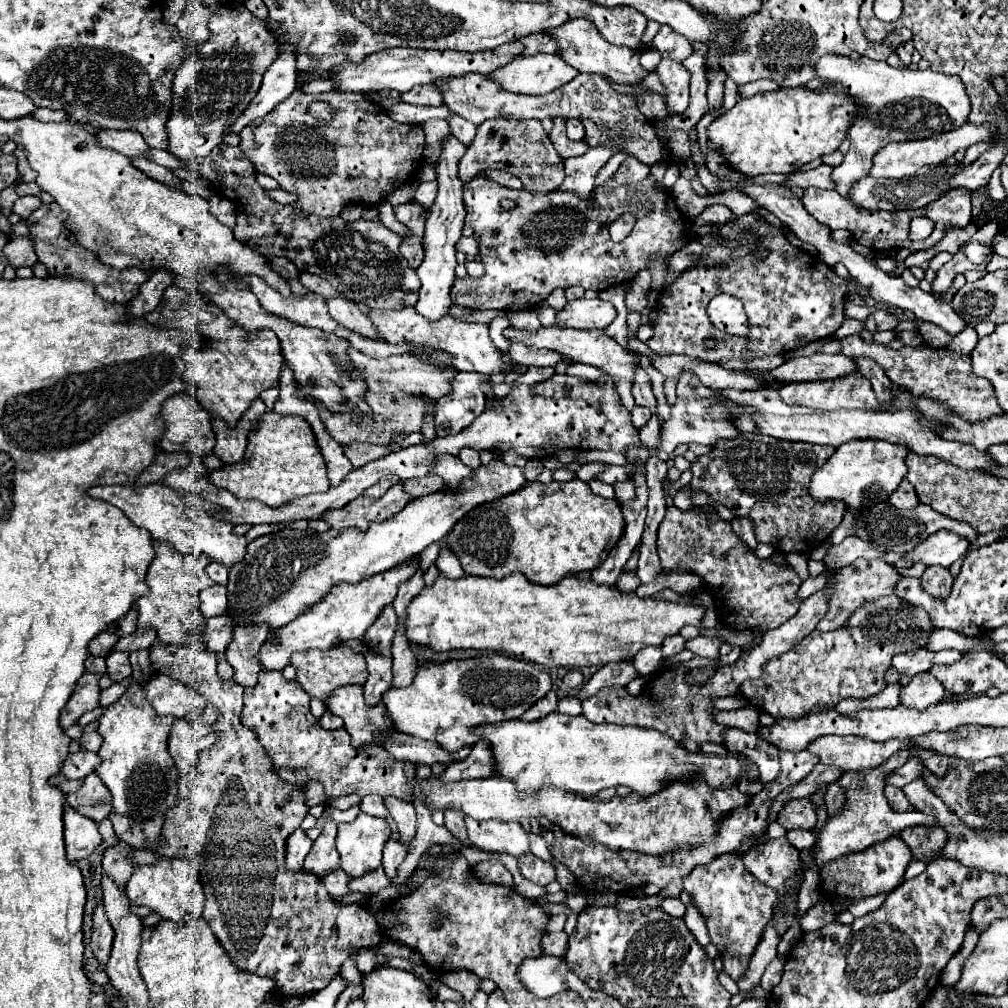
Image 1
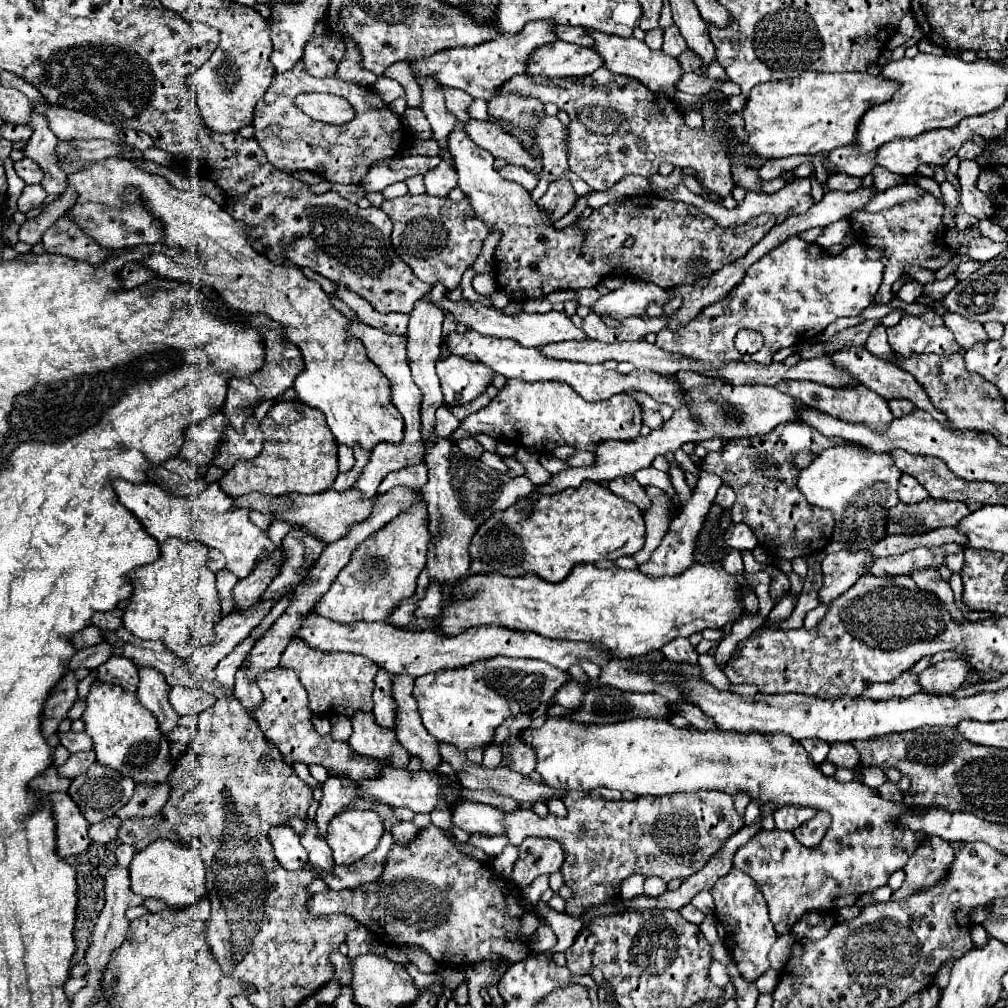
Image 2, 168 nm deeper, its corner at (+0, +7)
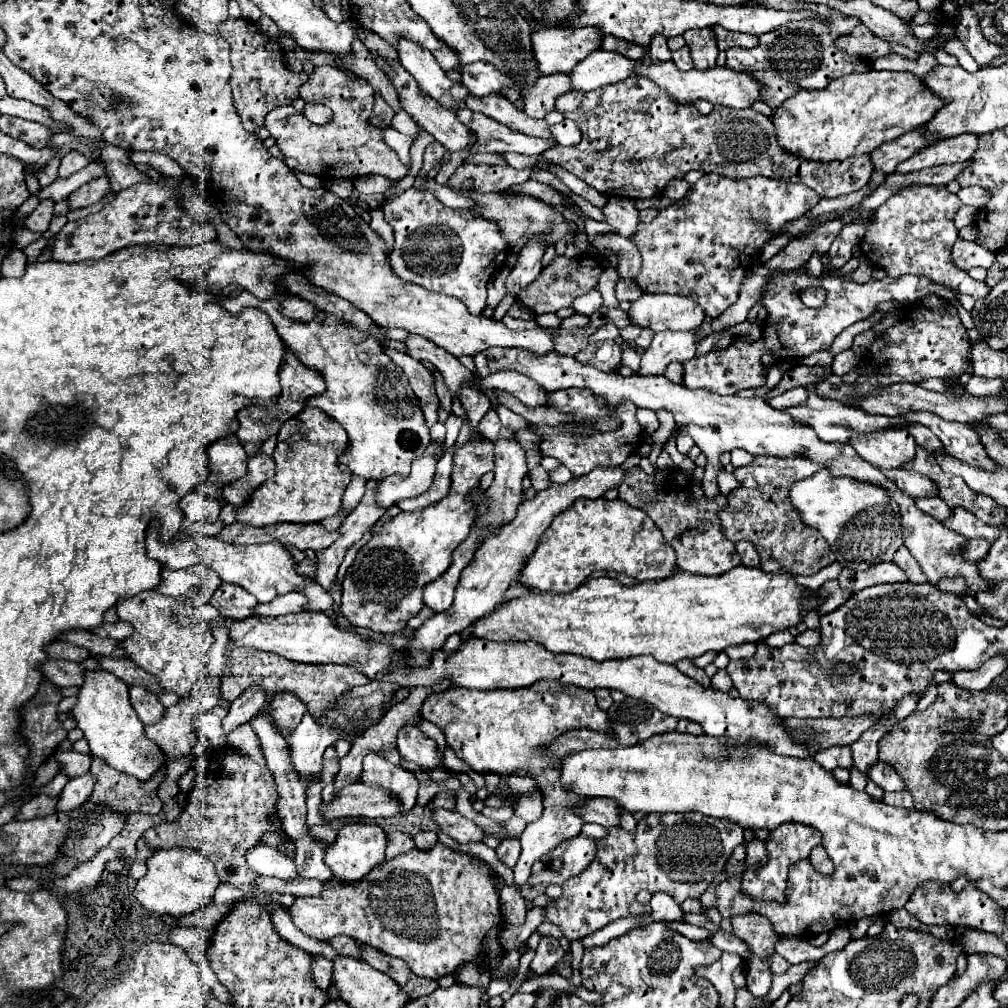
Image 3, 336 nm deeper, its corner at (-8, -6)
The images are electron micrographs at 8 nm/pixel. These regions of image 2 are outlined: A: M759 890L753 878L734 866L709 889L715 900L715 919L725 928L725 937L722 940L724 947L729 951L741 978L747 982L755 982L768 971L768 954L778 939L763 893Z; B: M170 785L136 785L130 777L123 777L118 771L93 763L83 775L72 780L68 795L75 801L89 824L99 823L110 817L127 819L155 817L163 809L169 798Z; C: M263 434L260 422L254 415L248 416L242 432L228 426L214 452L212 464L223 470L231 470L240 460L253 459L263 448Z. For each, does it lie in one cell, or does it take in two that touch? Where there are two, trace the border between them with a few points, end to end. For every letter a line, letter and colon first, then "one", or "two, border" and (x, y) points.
A: one
B: two, border (136, 785), (131, 797), (114, 816)
C: one

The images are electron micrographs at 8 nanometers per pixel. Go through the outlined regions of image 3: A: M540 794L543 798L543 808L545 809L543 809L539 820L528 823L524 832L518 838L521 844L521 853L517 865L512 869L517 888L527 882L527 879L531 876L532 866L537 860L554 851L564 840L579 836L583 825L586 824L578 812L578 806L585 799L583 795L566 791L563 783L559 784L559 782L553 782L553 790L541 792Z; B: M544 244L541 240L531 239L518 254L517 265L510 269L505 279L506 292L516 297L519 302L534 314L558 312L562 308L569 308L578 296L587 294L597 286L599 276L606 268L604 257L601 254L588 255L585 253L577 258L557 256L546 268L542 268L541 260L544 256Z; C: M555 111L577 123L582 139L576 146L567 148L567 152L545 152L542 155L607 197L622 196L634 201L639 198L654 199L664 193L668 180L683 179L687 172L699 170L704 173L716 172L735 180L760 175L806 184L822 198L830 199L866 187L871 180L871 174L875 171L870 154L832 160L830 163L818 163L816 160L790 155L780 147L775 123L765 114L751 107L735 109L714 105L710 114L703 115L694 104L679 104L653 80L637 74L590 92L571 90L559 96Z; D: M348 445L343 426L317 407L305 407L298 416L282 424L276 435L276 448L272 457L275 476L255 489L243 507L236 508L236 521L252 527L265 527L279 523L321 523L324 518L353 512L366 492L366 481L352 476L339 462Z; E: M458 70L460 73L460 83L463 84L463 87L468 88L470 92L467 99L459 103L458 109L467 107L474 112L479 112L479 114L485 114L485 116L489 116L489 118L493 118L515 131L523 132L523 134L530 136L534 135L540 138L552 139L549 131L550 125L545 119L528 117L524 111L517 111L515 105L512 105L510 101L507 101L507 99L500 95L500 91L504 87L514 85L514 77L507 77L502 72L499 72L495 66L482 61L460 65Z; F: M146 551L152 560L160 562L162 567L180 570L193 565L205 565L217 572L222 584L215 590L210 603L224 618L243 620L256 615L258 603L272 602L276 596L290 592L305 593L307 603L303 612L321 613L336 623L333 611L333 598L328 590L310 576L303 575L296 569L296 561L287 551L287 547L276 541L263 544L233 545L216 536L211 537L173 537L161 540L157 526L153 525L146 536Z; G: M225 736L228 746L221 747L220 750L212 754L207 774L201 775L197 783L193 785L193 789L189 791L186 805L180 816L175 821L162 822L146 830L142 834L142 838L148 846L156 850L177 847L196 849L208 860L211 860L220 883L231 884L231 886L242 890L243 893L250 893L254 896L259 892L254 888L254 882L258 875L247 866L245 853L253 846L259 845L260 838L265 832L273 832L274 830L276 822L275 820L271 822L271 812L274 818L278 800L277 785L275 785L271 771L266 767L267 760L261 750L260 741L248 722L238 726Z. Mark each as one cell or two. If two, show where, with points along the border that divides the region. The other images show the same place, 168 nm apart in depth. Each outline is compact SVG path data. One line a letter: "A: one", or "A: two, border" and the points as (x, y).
A: one
B: two, border (543, 268), (538, 273), (538, 276), (515, 296)
C: one
D: two, border (352, 476), (342, 493), (339, 512)
E: two, border (470, 94), (483, 96), (495, 93), (499, 95)
F: two, border (222, 582), (235, 583), (243, 587), (258, 602)
G: two, border (228, 746), (247, 753), (257, 763), (265, 767)

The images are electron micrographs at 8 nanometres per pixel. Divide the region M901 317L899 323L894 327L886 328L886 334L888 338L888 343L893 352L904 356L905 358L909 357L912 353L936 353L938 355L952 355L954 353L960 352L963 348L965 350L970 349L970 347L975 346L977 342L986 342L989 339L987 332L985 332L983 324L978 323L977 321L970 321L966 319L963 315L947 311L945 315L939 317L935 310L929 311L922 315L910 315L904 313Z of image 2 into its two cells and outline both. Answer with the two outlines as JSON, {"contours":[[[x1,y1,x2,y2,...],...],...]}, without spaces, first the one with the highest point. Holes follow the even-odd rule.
{"contours":[[[935,310,917,316,907,313,902,316,894,327,886,328,893,352,908,358,912,353,952,355,962,349]],[[947,311,942,318,947,329,955,336,959,346,965,350,975,346,977,342,986,342,989,339,982,323,970,321,963,315,951,311]]]}

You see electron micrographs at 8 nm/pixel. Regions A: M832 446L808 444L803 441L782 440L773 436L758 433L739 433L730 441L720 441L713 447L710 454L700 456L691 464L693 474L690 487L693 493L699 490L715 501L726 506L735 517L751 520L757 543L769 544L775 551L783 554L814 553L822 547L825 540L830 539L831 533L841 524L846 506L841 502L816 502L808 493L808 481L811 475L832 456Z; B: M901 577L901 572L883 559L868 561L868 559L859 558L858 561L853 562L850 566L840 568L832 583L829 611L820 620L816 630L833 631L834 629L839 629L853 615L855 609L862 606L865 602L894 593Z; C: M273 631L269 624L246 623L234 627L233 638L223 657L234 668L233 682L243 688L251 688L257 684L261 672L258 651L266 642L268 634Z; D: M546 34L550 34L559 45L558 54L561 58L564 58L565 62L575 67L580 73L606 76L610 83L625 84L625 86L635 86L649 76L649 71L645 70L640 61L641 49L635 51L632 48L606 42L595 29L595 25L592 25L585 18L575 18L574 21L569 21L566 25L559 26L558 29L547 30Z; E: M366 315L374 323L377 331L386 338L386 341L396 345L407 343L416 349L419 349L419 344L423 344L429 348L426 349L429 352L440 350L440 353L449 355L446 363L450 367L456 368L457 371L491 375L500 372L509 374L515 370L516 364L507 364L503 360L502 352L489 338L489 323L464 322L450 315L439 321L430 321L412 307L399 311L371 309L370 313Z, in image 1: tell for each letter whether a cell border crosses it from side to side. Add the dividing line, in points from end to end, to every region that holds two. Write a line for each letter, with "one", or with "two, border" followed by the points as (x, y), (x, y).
A: one
B: one
C: one
D: one
E: one

